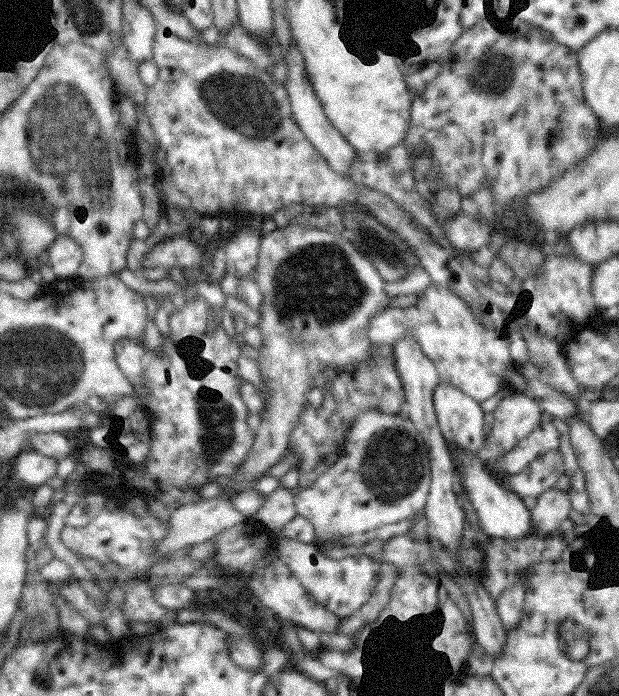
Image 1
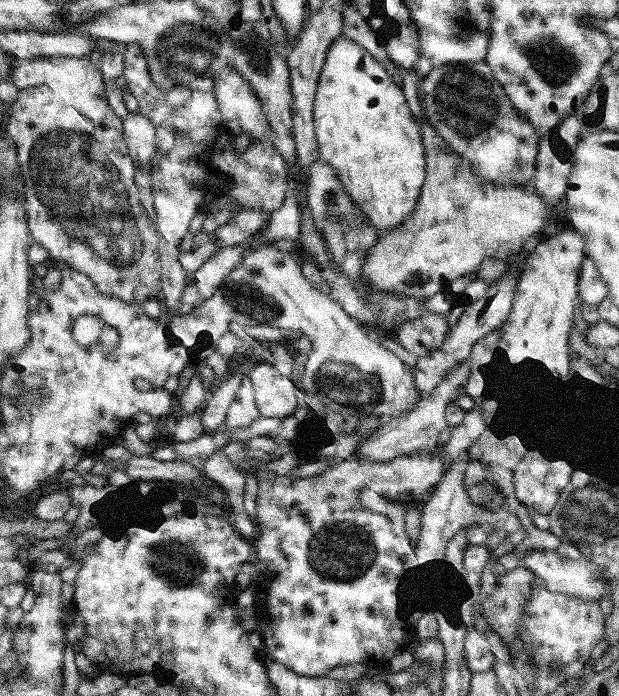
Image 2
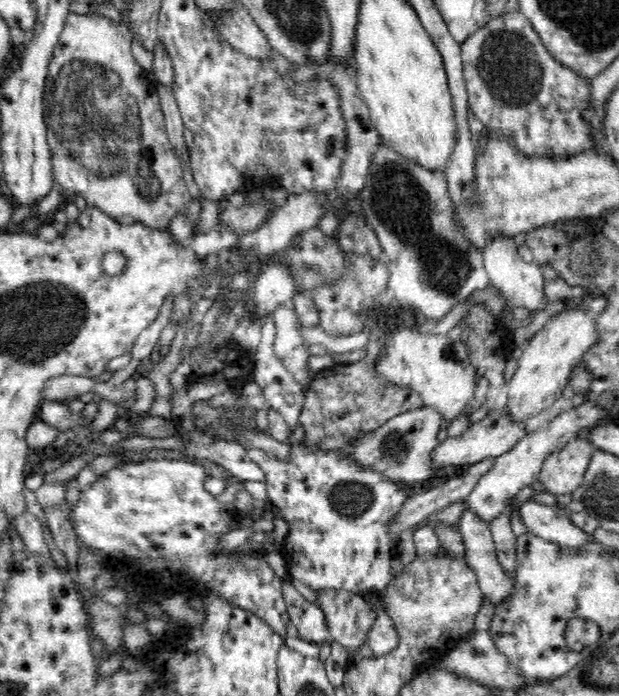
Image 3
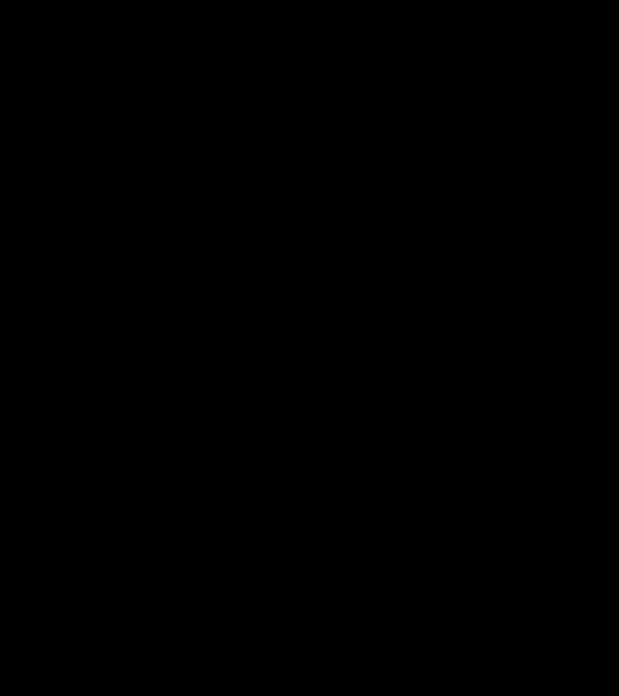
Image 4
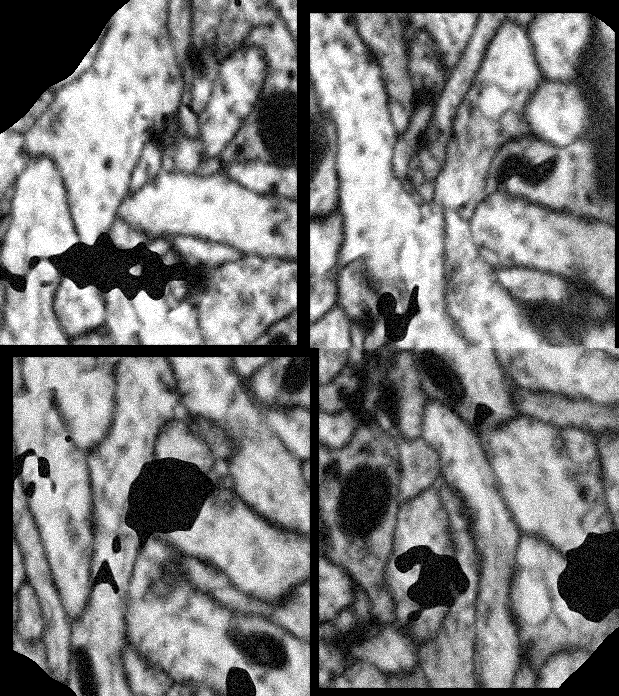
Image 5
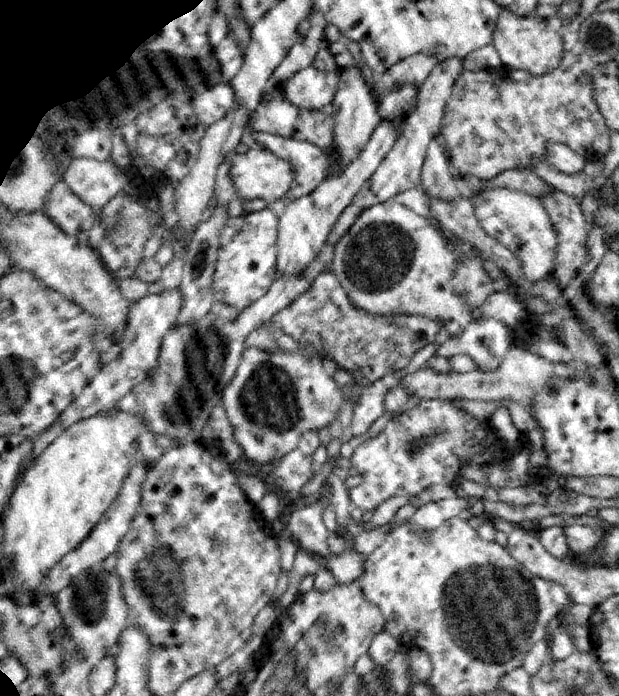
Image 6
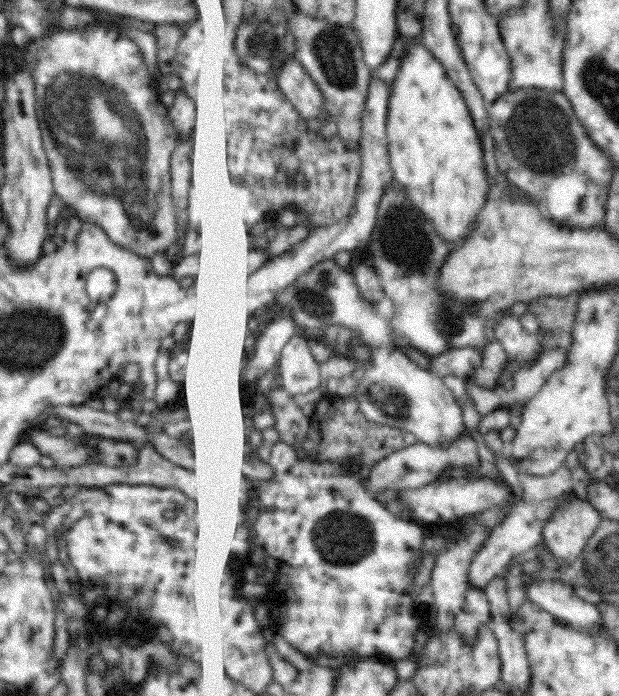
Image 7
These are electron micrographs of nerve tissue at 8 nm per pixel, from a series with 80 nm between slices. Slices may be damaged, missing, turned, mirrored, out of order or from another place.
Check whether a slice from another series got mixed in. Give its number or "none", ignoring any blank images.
5

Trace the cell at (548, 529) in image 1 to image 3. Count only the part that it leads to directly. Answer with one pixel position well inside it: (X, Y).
(562, 473)

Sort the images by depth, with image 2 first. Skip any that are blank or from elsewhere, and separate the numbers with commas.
2, 7, 3, 6, 1

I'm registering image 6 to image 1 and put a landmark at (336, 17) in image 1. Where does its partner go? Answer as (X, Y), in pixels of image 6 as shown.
(15, 559)

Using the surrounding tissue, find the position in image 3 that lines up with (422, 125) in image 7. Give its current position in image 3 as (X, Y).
(399, 74)

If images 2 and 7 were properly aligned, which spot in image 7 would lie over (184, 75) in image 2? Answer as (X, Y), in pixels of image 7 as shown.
(260, 72)

